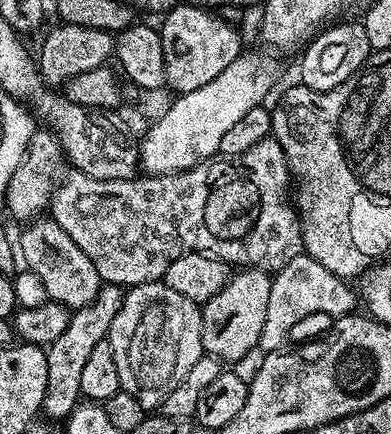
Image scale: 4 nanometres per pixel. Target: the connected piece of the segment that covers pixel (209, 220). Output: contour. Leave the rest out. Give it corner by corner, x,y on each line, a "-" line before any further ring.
273,137
253,143
247,151
239,155
218,155
213,159
207,159
204,163
189,167
187,171
178,171
175,175
146,175
132,179
97,179
88,177
83,171
71,170
69,174
55,187
54,193
50,197
48,215
60,225
60,229
64,229
64,233
68,233
68,237
72,237
72,241
76,241
76,245
80,245
80,249
84,249
88,261
92,261
92,265
96,265
96,273
102,278
103,284
114,284
121,289
129,289
139,287
142,283
159,282
165,276
168,265
172,265
172,261
176,261
176,257
184,257
193,251
201,255
212,255
227,265
235,263
233,266
238,269
257,267
259,271
271,273
278,272
281,267
288,265
288,261
303,254
302,223
298,220
298,212
292,202
290,166
286,163
284,149

